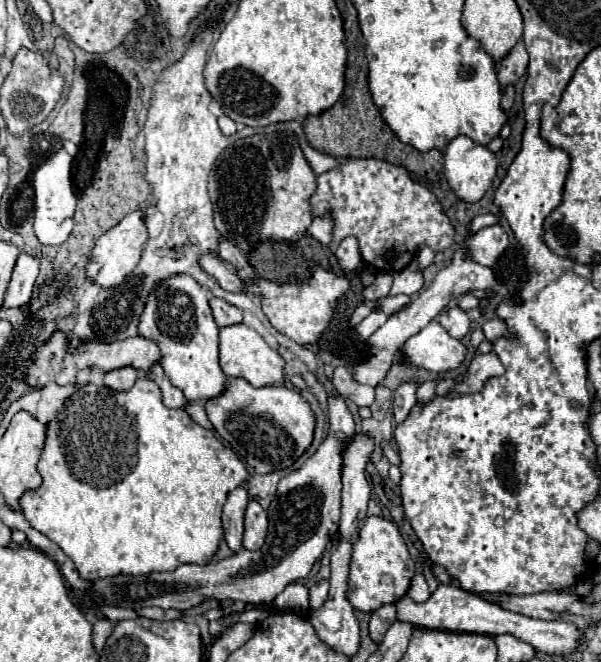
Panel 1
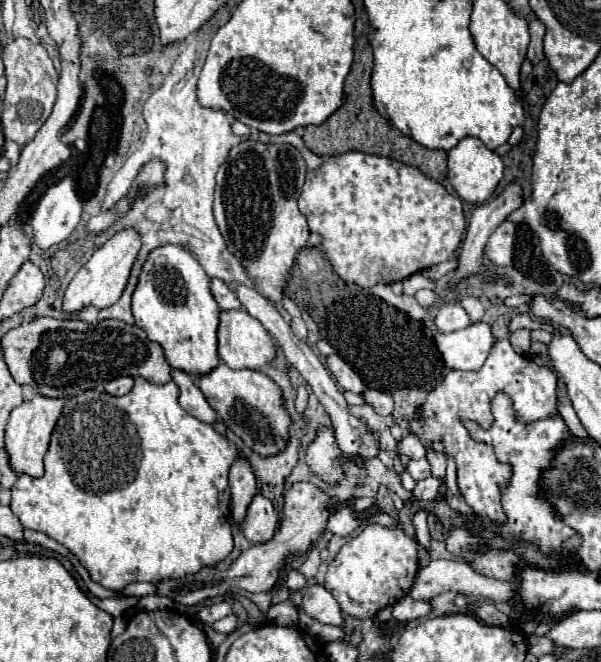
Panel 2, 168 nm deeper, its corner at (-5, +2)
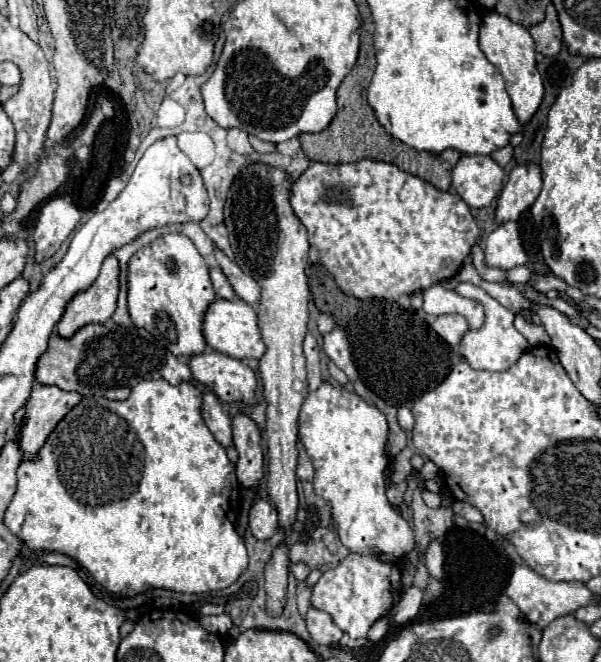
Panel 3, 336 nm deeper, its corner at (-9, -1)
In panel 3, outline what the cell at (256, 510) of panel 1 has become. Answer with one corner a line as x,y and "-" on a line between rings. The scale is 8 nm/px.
258,499
250,509
250,533
256,539
266,541
276,533
276,529
278,529
276,507
266,499

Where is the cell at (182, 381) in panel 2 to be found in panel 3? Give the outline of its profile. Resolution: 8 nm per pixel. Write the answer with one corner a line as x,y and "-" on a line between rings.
204,393
204,421
208,425
208,429
212,431
212,435
216,437
216,441
222,447
232,447
232,427
230,427
230,417
224,413
222,405
218,403
214,393

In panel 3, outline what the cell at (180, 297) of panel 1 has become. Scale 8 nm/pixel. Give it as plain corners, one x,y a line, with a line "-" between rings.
166,233
138,249
128,261
126,281
128,311
138,327
152,333
176,357
190,357
206,351
200,321
204,317
204,309
208,309
216,295
208,277
208,267
186,235

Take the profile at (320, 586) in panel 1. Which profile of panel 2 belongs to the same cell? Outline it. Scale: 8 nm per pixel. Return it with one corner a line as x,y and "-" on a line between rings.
312,584
306,590
300,606
308,616
320,620
322,624
332,624
332,626
344,624
344,616
342,616
342,610
340,610
336,598
320,584

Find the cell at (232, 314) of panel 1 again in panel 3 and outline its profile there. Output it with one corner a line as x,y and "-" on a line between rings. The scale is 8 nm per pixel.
210,269
210,279
212,279
212,285
214,285
216,297
224,297
228,301
232,301
236,297
230,281
224,277
224,273
220,269

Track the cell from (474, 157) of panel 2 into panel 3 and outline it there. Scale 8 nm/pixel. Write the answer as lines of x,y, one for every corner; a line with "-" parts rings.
462,155
452,169
452,185
468,207
488,207
500,193
504,171
488,155

